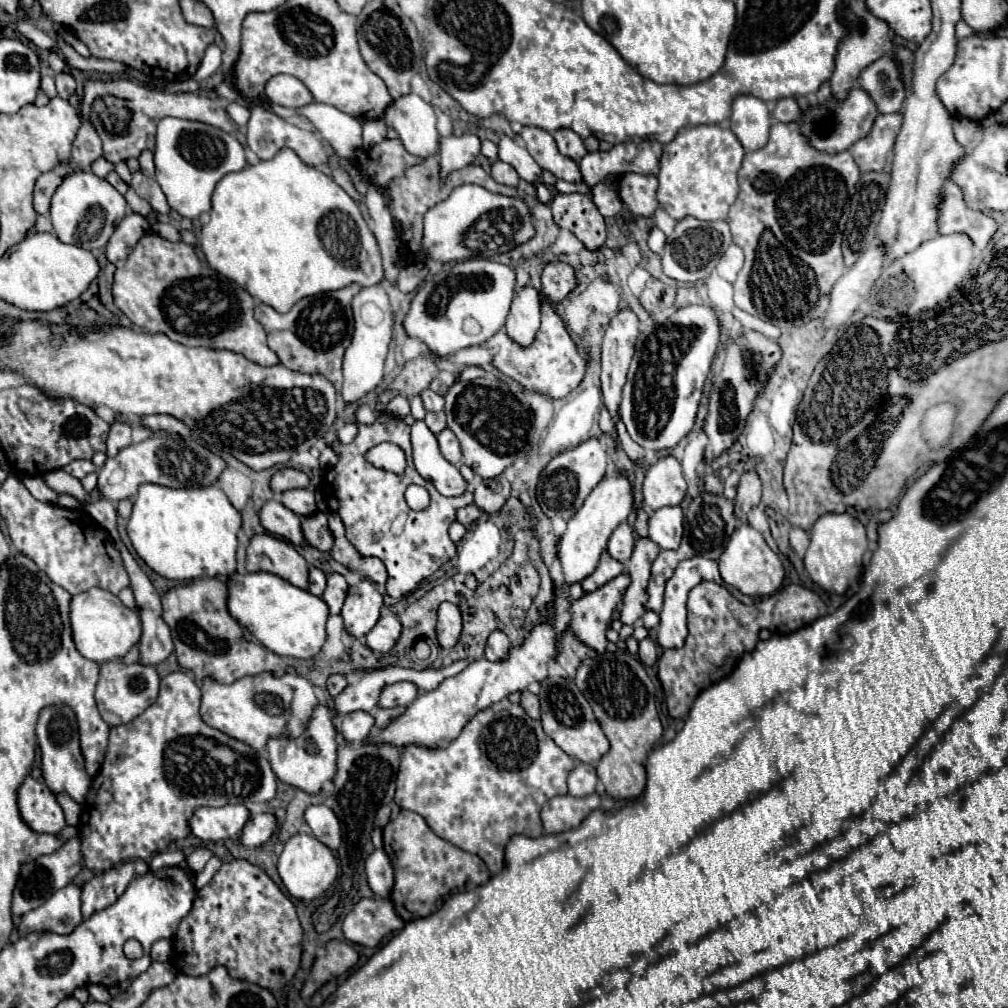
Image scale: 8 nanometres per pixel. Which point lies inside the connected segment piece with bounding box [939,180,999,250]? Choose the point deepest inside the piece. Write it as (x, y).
(956, 216)

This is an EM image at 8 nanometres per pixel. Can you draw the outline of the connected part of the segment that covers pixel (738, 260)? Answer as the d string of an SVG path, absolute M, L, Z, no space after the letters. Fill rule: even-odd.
M729 246L729 250L721 256L719 264L717 264L717 274L727 280L727 282L735 282L739 270L743 266L743 254L741 254L741 248L739 246Z

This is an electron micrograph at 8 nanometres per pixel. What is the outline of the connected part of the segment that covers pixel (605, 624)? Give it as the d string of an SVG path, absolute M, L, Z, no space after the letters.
M629 574L609 580L605 586L585 594L579 600L573 600L569 606L569 632L573 632L579 642L593 648L597 654L607 650L609 640L605 638L605 632L609 630L615 606L625 594L625 586L629 586Z

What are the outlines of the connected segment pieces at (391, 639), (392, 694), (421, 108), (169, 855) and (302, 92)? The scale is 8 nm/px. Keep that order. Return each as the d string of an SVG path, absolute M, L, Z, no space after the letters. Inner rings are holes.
M385 614L379 618L379 622L371 628L371 632L365 636L367 638L367 646L373 652L389 652L393 648L393 644L397 642L401 634L401 622L395 614Z
M408 681L385 686L381 691L377 707L395 708L395 706L407 706L417 698L418 692L419 688Z
M407 94L389 106L385 112L387 126L395 128L405 150L413 156L427 158L439 154L439 130L431 104L417 94Z
M173 850L173 852L159 852L153 860L151 860L151 868L153 870L159 870L159 868L165 868L165 866L177 866L185 860L185 854L181 850Z
M277 74L265 84L265 96L279 104L279 106L289 106L289 108L301 108L313 102L311 92L307 86L297 80L295 76L289 74Z

